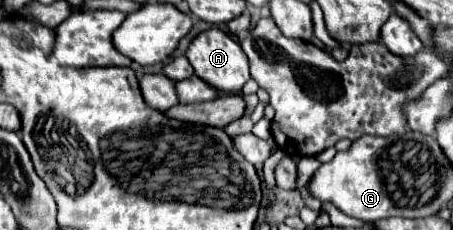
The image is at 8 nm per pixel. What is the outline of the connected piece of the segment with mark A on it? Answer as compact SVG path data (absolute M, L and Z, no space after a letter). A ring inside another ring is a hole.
M210 28L210 30L198 34L190 42L190 46L186 50L186 58L188 58L190 66L194 68L194 74L198 78L202 78L208 86L212 86L220 92L236 94L250 80L248 58L244 58L244 52L240 50L240 44L234 38L230 38L228 34L224 34L222 30L218 30L218 28Z

